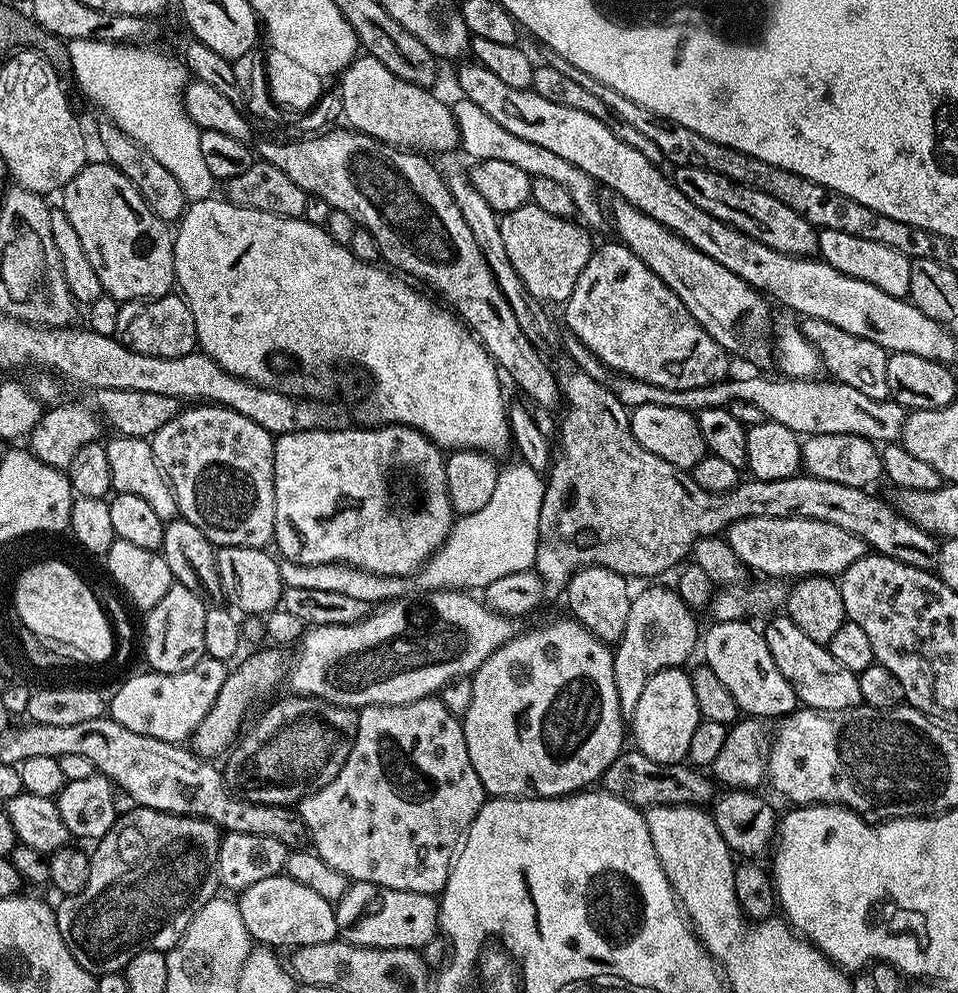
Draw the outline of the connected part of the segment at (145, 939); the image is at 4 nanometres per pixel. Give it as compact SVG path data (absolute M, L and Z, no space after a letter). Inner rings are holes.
M132 806L129 809L125 816L124 813L117 815L114 826L110 826L110 830L102 839L95 841L93 848L96 849L91 849L90 852L90 876L86 878L84 889L73 896L63 897L59 901L61 904L57 903L54 908L58 922L58 934L62 934L62 942L66 942L70 954L74 954L74 962L78 962L78 966L82 966L95 977L105 976L111 972L123 972L130 962L130 958L134 958L134 954L138 954L142 950L168 953L182 939L186 926L190 926L194 914L198 914L198 910L202 910L202 906L206 906L206 902L210 902L218 892L216 855L222 835L221 829L209 820L203 820L197 816L179 816L178 814L159 812L139 806Z

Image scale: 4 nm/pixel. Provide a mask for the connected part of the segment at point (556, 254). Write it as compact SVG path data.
M531 202L503 213L500 229L510 266L518 270L518 278L522 278L526 290L548 306L560 306L568 301L578 282L578 274L582 274L594 251L589 229L575 219L548 214Z

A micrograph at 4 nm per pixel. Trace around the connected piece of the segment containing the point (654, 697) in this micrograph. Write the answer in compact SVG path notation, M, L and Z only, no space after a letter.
M683 667L667 668L654 674L642 689L638 706L634 706L634 714L630 718L630 736L636 739L635 751L646 754L646 758L654 762L678 764L687 761L691 738L702 719L692 677L684 671Z

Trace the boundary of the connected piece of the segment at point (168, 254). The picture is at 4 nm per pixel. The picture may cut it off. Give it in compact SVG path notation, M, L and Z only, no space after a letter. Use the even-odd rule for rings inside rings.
M107 162L99 163L85 164L83 170L74 174L74 178L70 178L70 182L62 190L62 211L66 218L70 218L74 231L78 233L82 247L86 250L86 258L90 258L90 263L98 273L98 282L102 282L107 295L121 302L169 295L176 283L173 229L152 213L142 194L138 194L138 190L115 166Z

